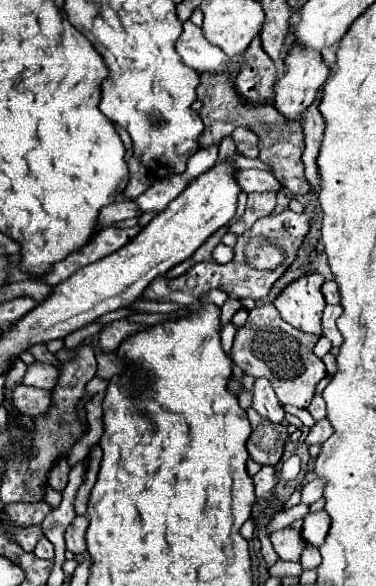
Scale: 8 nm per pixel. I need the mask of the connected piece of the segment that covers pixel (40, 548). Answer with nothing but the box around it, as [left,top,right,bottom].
[33,537,53,559]

